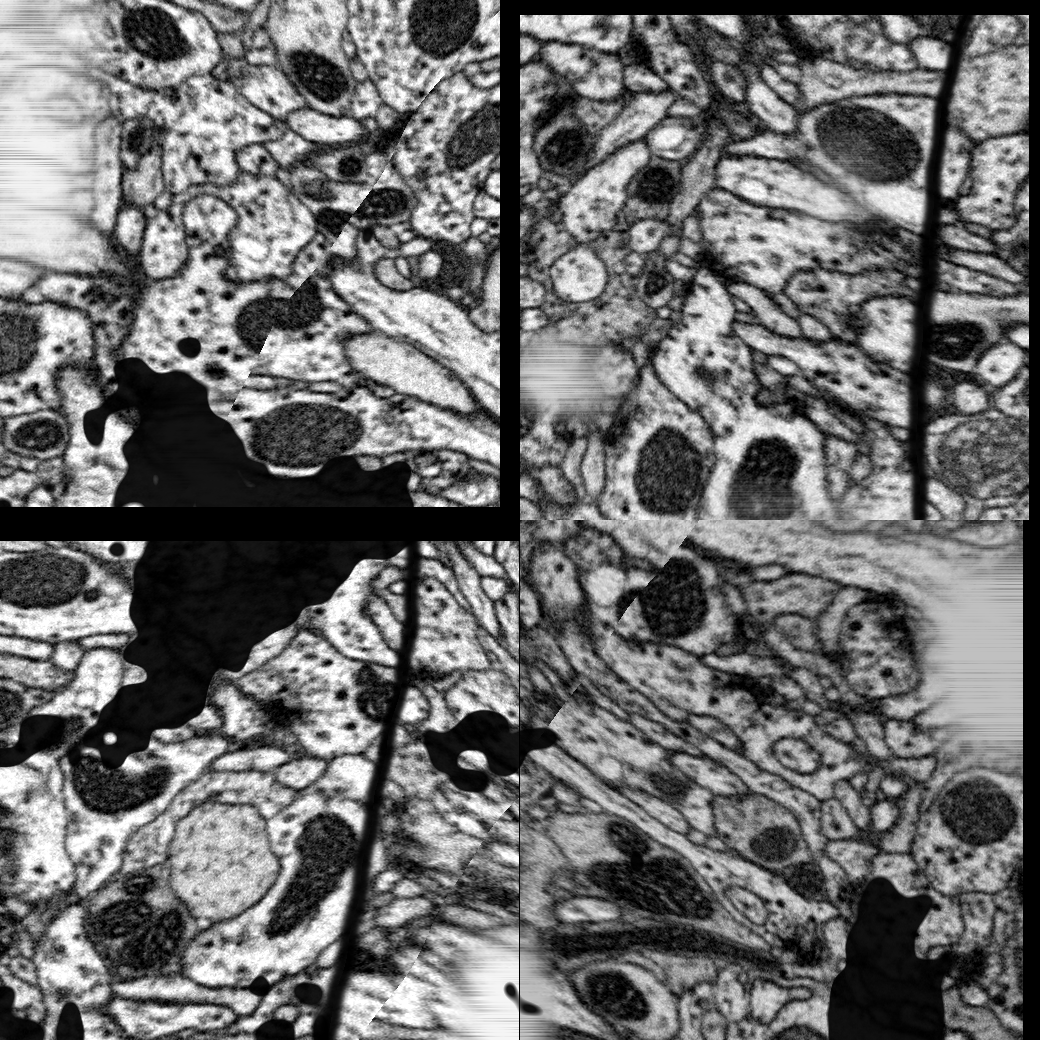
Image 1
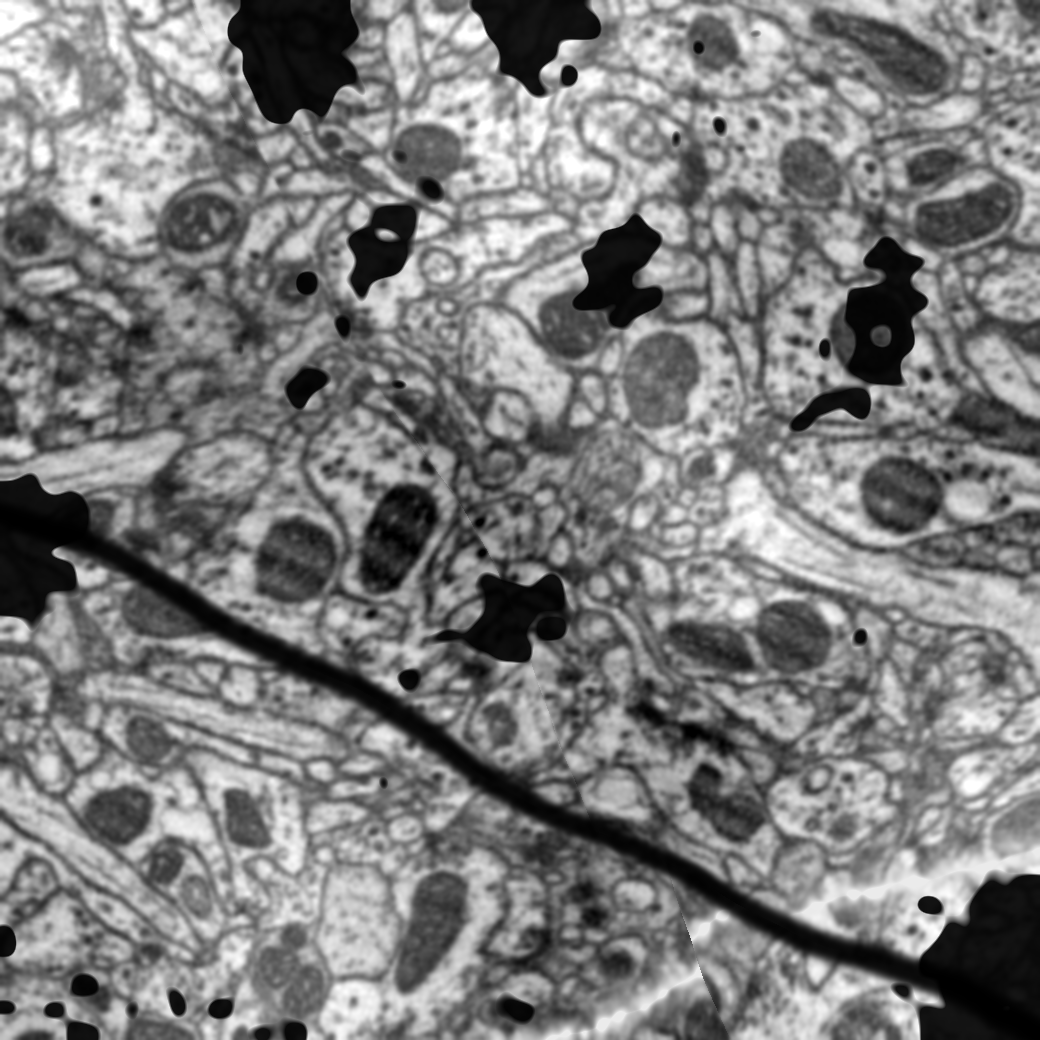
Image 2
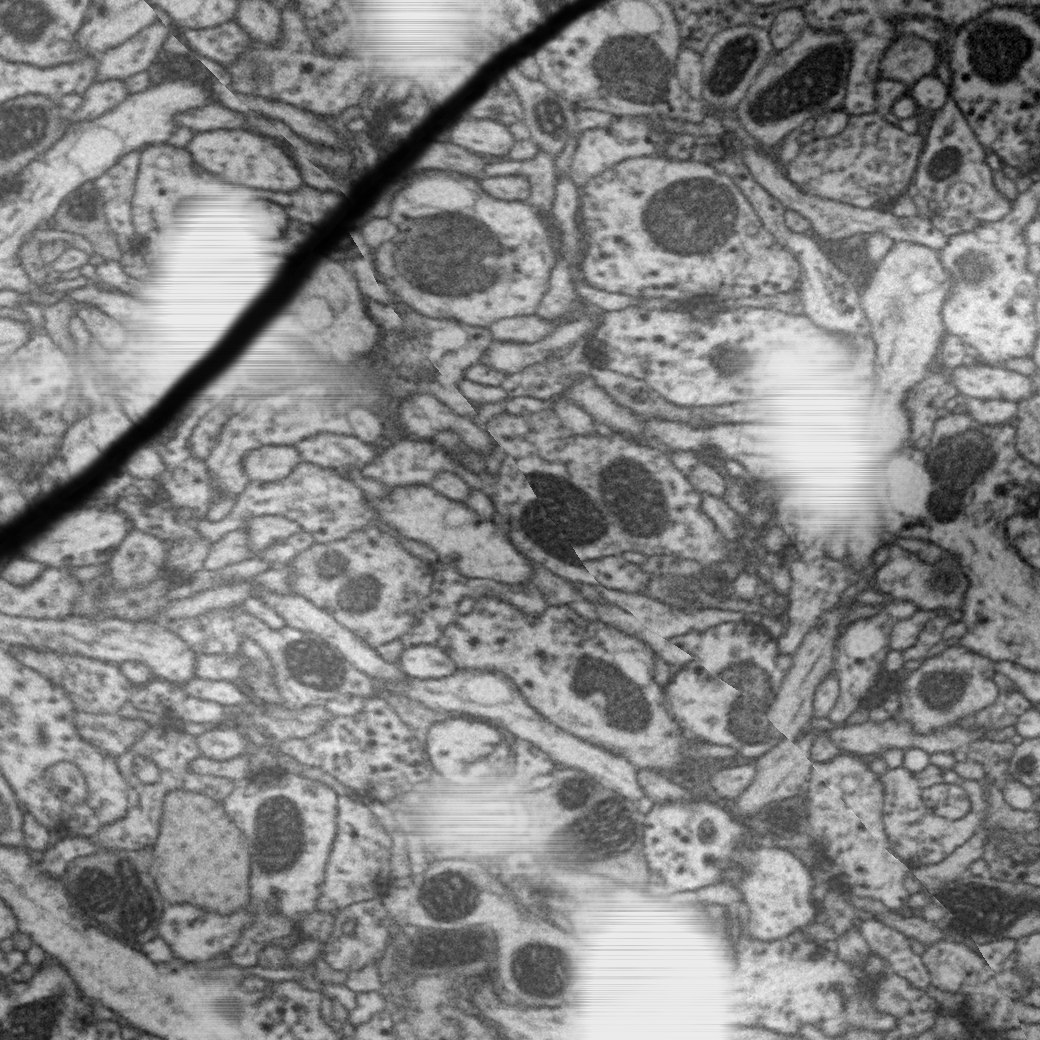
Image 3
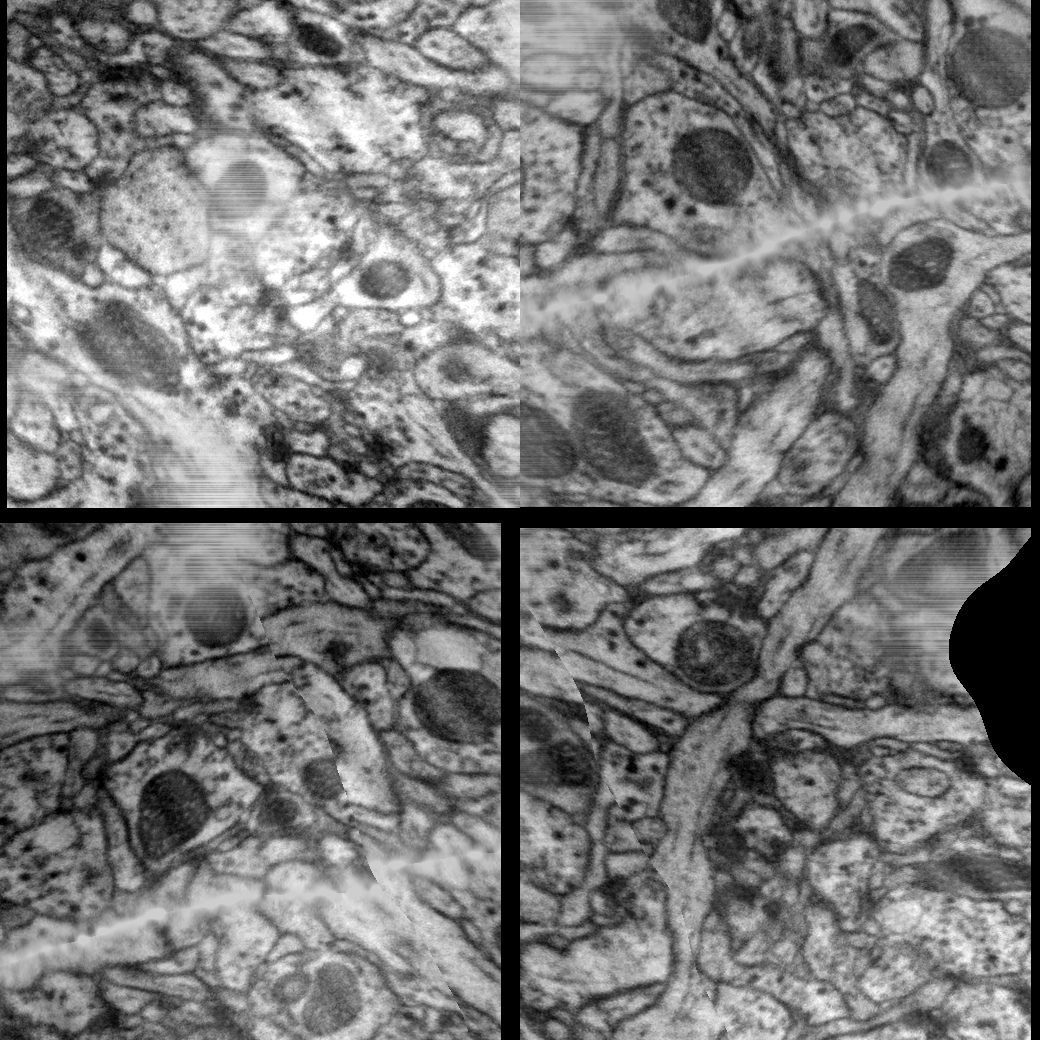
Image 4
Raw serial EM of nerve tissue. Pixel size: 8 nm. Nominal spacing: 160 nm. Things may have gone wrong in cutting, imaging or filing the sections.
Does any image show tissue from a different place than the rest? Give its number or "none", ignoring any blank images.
none

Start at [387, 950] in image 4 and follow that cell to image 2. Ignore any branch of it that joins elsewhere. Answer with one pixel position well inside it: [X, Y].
[602, 632]

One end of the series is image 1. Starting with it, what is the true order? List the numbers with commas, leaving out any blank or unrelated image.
1, 2, 3, 4

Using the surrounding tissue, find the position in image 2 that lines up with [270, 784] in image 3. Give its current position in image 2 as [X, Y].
[429, 867]

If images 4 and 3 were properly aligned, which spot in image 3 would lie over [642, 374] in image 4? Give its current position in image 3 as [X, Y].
[644, 424]

